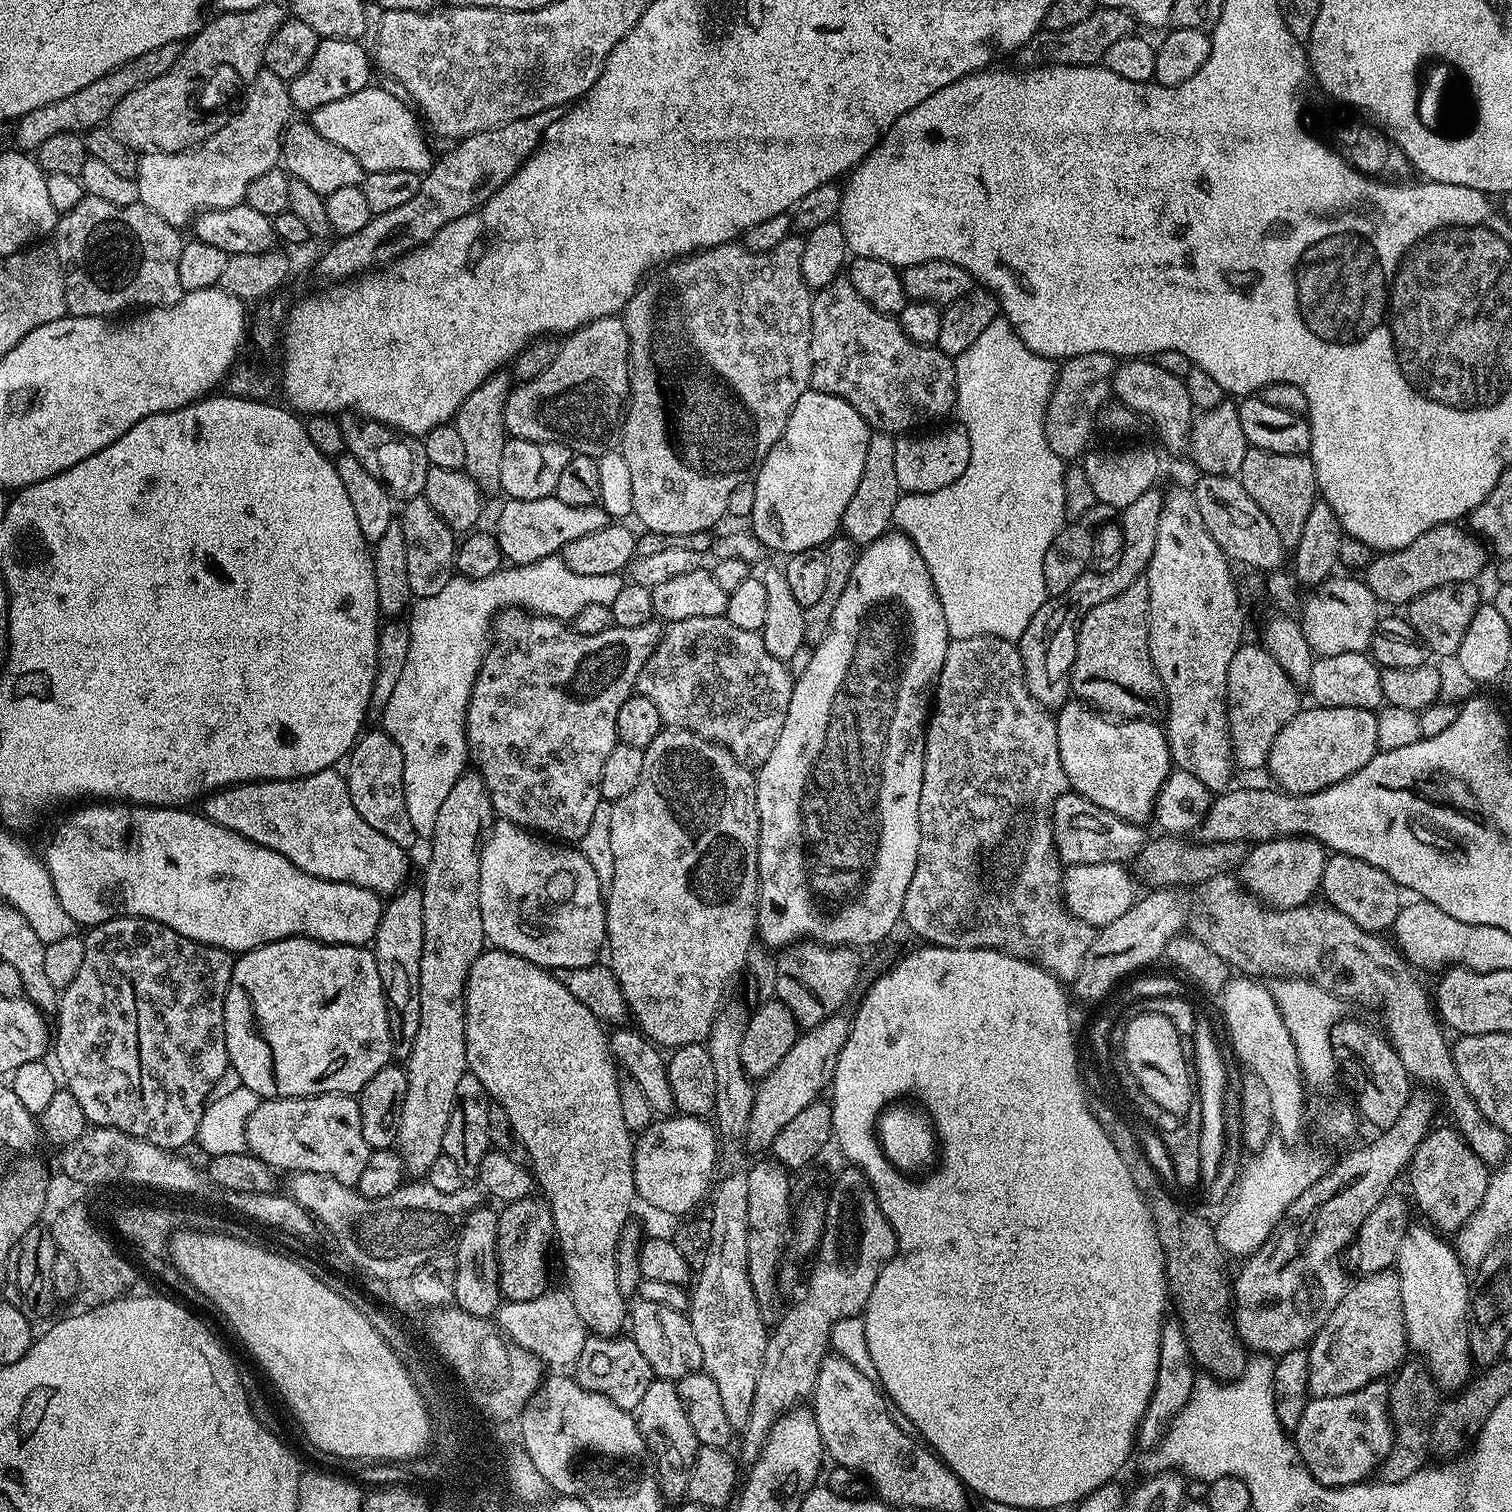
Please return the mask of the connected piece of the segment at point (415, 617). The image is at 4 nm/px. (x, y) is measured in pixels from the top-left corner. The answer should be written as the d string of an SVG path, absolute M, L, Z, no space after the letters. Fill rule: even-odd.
M554 555L542 558L533 564L501 566L494 574L490 574L490 578L478 578L477 580L453 578L449 584L442 586L442 590L438 590L438 594L419 597L411 605L410 613L412 612L412 618L408 618L406 622L410 630L410 650L406 654L406 666L402 666L402 675L398 677L398 686L394 686L394 694L390 694L390 702L386 702L382 717L382 723L384 723L382 724L383 731L387 732L390 738L394 738L394 742L398 742L398 746L402 750L402 758L404 759L404 791L409 794L415 794L415 792L443 794L450 790L450 786L454 786L454 782L458 782L460 776L464 775L466 771L464 763L469 763L470 760L468 732L464 728L466 714L468 713L468 699L472 696L472 687L476 682L476 675L479 674L480 667L484 662L484 656L488 653L490 637L494 632L494 617L497 614L513 606L519 606L521 609L531 610L533 613L542 616L552 616L556 620L571 622L578 614L578 610L583 610L585 606L610 606L614 602L615 596L622 591L622 586L625 583L625 577L618 572L614 574L574 574L574 570L570 570L570 566L566 566L566 562L560 559L559 555Z

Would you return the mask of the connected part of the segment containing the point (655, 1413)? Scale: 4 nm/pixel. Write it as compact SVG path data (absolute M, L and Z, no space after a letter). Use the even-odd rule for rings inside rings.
M653 1378L642 1402L634 1409L634 1415L648 1452L652 1456L652 1462L656 1465L661 1497L665 1501L683 1501L688 1494L688 1483L696 1461L698 1445L694 1438L694 1430L690 1430L690 1418L686 1418L682 1398L678 1398L675 1383Z

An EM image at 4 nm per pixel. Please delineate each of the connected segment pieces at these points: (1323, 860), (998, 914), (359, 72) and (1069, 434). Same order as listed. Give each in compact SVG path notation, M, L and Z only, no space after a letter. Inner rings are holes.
M1277 836L1275 840L1261 840L1249 847L1248 857L1240 863L1238 879L1257 900L1263 900L1269 908L1297 908L1309 903L1315 897L1312 895L1321 891L1327 865L1326 849L1318 841L1311 840L1309 836Z
M971 636L970 638L962 638L961 640L952 640L946 650L946 658L944 665L940 671L934 685L934 707L931 709L926 731L924 734L924 769L922 770L922 794L918 798L918 826L920 827L920 849L918 850L918 862L914 866L914 878L910 878L910 886L906 890L906 898L904 899L904 915L902 917L903 927L908 927L916 936L921 936L921 941L927 942L929 945L938 948L965 948L966 950L974 950L975 948L993 948L995 952L1005 952L1007 956L1017 956L1019 960L1031 960L1037 964L1041 970L1048 972L1051 976L1055 976L1061 982L1075 982L1078 974L1082 970L1082 966L1086 962L1086 954L1090 954L1090 946L1094 946L1094 938L1097 929L1091 924L1082 922L1074 914L1070 914L1070 910L1065 906L1062 899L1062 892L1059 887L1056 888L1048 880L1036 880L1032 884L1032 864L1056 864L1058 857L1056 855L1056 845L1052 839L1052 826L1054 823L1054 813L1056 803L1063 792L1069 791L1070 785L1066 774L1062 770L1062 758L1058 750L1058 730L1056 729L1055 715L1049 709L1042 707L1038 701L1030 694L1030 690L1024 681L1024 667L1022 666L1022 658L1020 657L1019 647L1011 640L1003 640L997 636ZM1000 880L1012 880L1012 884L1008 884L1001 890L997 896L992 896L988 900L988 888L996 888L1000 884Z
M321 39L318 50L314 50L314 58L310 58L310 66L306 66L306 70L288 85L293 109L297 113L310 114L318 106L326 106L326 102L338 102L338 98L358 94L358 90L369 87L368 75L371 72L374 68L370 63L369 49L364 48L360 40Z
M1105 352L1078 354L1059 365L1056 386L1052 390L1052 397L1048 399L1046 431L1054 454L1058 454L1061 460L1072 462L1075 456L1080 458L1085 455L1089 447L1088 439L1096 428L1096 420L1098 424L1102 409L1113 395L1112 376L1117 367L1117 357Z

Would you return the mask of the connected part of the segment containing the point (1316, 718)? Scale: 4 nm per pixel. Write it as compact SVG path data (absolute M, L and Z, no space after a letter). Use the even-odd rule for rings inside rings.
M1311 707L1297 712L1293 720L1282 726L1268 755L1267 771L1272 771L1273 778L1280 783L1277 785L1289 796L1314 794L1342 782L1342 778L1362 770L1380 748L1373 709Z

